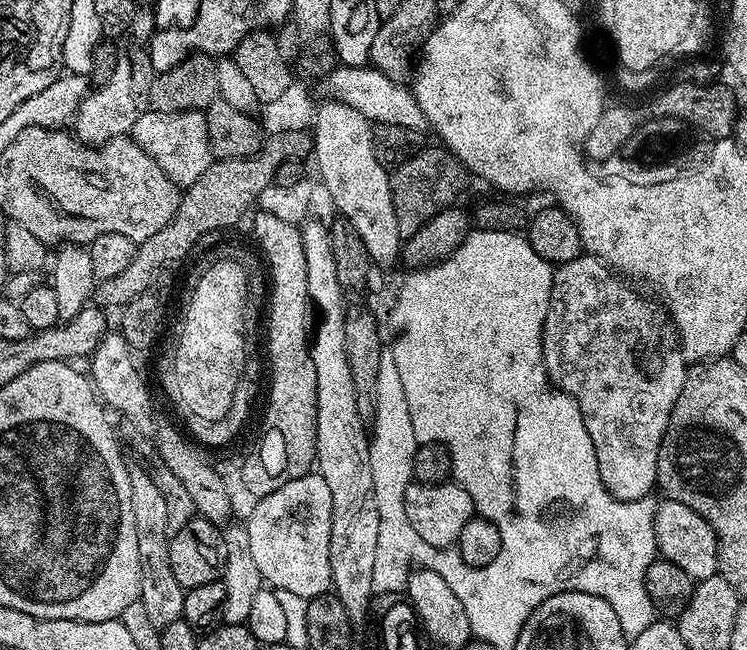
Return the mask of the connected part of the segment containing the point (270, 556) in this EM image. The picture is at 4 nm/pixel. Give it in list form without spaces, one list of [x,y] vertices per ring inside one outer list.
[[[309,474],[286,486],[273,488],[259,497],[260,501],[252,508],[246,519],[250,534],[250,551],[261,577],[272,583],[273,589],[293,591],[294,594],[315,597],[327,593],[332,586],[330,574],[330,522],[332,521],[332,499],[330,486],[319,474]]]

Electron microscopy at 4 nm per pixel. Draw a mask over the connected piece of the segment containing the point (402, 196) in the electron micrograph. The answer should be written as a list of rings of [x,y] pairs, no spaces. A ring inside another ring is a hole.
[[[443,146],[436,148],[421,147],[406,162],[397,164],[391,169],[392,201],[394,214],[398,218],[398,230],[401,237],[407,238],[418,234],[430,218],[434,218],[442,210],[453,207],[460,196],[460,191],[470,181],[470,173],[462,161],[453,152]]]

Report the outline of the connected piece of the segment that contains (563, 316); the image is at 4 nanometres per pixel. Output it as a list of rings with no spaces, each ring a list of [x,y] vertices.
[[[582,254],[574,258],[574,262],[559,265],[552,274],[552,289],[550,290],[550,306],[544,314],[544,329],[542,330],[542,354],[548,375],[548,383],[557,392],[565,392],[577,403],[584,419],[586,430],[589,431],[590,440],[594,444],[594,454],[598,458],[598,474],[610,490],[610,494],[619,500],[637,500],[649,495],[657,487],[656,471],[658,470],[658,450],[662,438],[666,434],[666,426],[670,414],[674,410],[674,402],[678,394],[682,394],[682,386],[688,377],[689,365],[686,363],[684,353],[680,351],[680,341],[676,329],[672,326],[672,318],[655,299],[647,300],[636,288],[631,288],[629,281],[623,275],[617,274],[604,261],[597,256]]]

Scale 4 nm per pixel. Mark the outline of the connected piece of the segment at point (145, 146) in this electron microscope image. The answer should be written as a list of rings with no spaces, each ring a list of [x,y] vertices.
[[[149,110],[142,114],[142,118],[138,118],[138,122],[134,122],[130,135],[134,143],[142,146],[142,150],[146,150],[146,154],[150,154],[150,158],[154,158],[154,162],[158,162],[158,166],[162,166],[164,173],[181,189],[189,188],[191,184],[198,182],[198,178],[206,174],[214,159],[203,111],[154,112]]]

